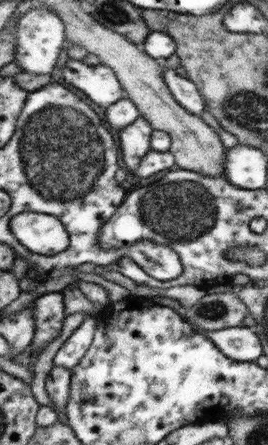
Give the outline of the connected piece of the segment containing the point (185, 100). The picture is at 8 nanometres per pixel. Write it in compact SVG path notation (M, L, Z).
M166 67L164 68L163 79L175 100L193 115L201 116L201 113L206 110L207 103L204 94L195 85L194 81L189 78L184 79L175 72L175 69Z

